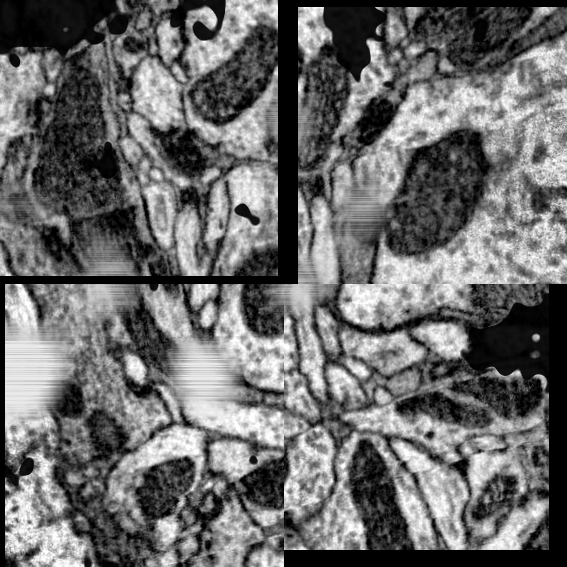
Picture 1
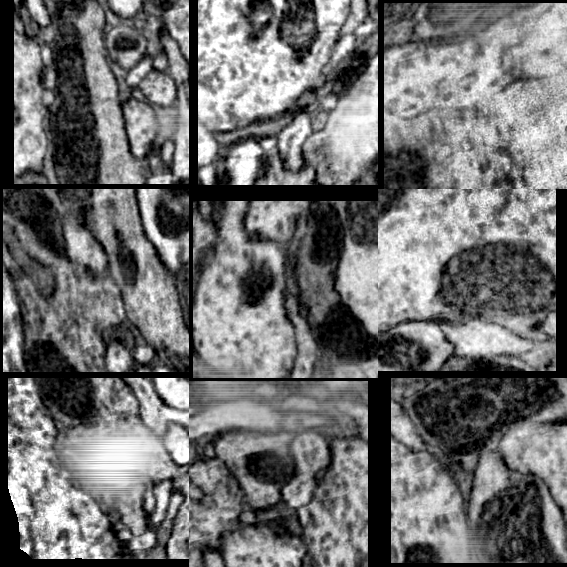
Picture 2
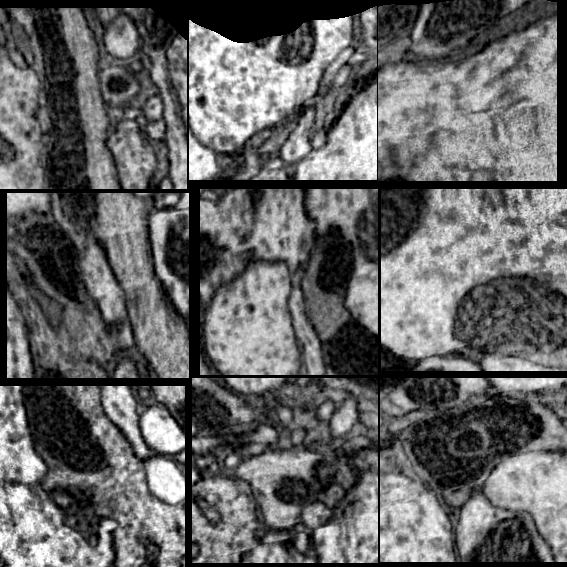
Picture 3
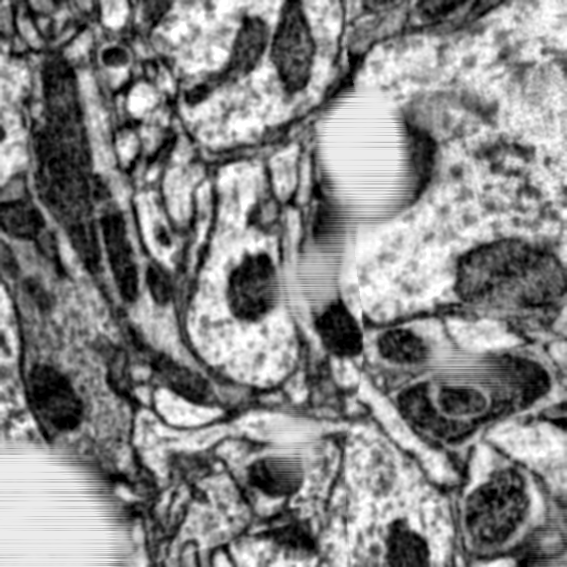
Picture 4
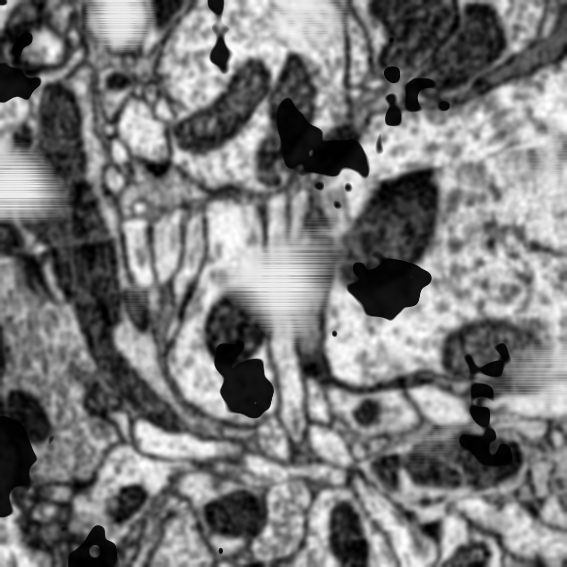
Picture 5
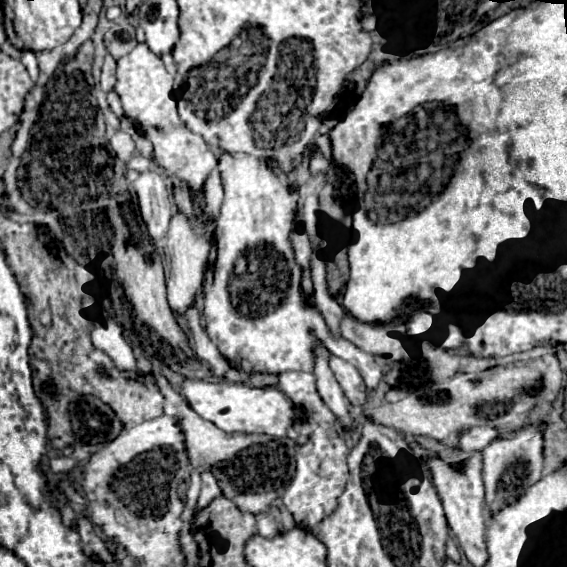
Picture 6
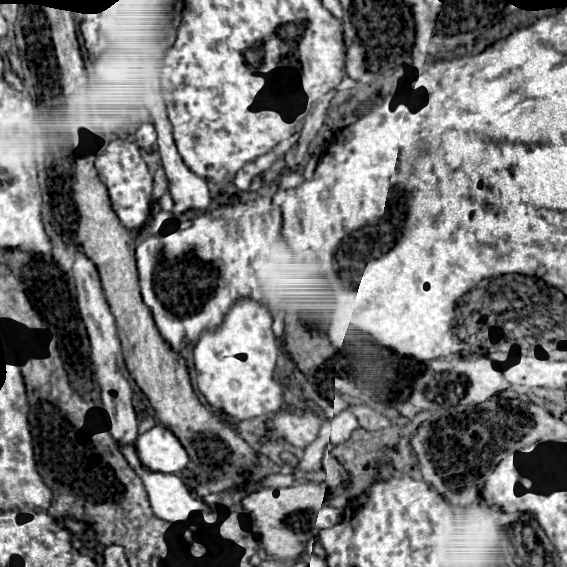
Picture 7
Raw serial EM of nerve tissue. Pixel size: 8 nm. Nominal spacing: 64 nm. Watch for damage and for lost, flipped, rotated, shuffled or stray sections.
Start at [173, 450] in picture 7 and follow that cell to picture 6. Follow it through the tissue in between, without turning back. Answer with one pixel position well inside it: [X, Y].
[238, 408]

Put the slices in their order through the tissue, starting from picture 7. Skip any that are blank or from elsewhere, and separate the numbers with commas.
7, 3, 2, 4, 5, 1, 6

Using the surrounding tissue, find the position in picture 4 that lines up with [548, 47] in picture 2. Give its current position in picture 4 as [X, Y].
[542, 34]

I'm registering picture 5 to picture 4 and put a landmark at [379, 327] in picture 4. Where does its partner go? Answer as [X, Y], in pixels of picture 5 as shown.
[355, 395]

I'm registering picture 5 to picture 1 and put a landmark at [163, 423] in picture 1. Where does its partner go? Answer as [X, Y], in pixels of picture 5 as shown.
[121, 449]

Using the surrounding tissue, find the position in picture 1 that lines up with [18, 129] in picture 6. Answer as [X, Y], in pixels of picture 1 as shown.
[28, 133]

